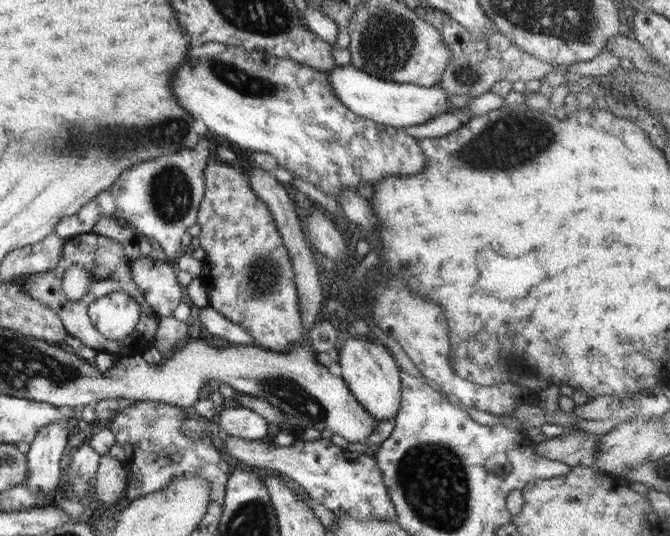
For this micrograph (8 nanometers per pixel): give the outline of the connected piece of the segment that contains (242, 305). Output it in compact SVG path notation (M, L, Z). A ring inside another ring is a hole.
M216 156L208 159L205 169L205 192L197 214L201 233L197 237L200 247L206 252L199 280L206 288L209 305L233 324L242 326L258 347L284 353L288 346L302 340L303 333L293 265L274 224L274 217L266 203L250 187L248 174L228 166L226 161Z

